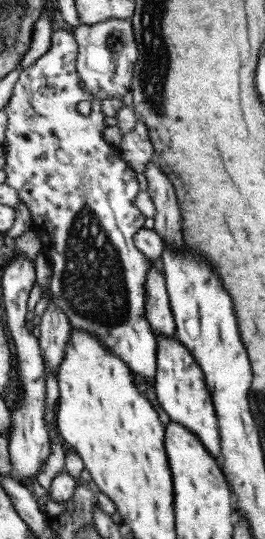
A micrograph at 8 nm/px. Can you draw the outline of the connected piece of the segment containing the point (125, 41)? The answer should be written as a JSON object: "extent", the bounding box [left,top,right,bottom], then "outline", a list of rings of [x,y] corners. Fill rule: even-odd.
{"extent":[72,18,138,101],"outline":[[[111,18],[89,26],[79,24],[72,30],[72,34],[79,46],[76,73],[79,74],[84,90],[99,101],[109,98],[122,99],[130,91],[133,66],[138,56],[131,21]]]}

